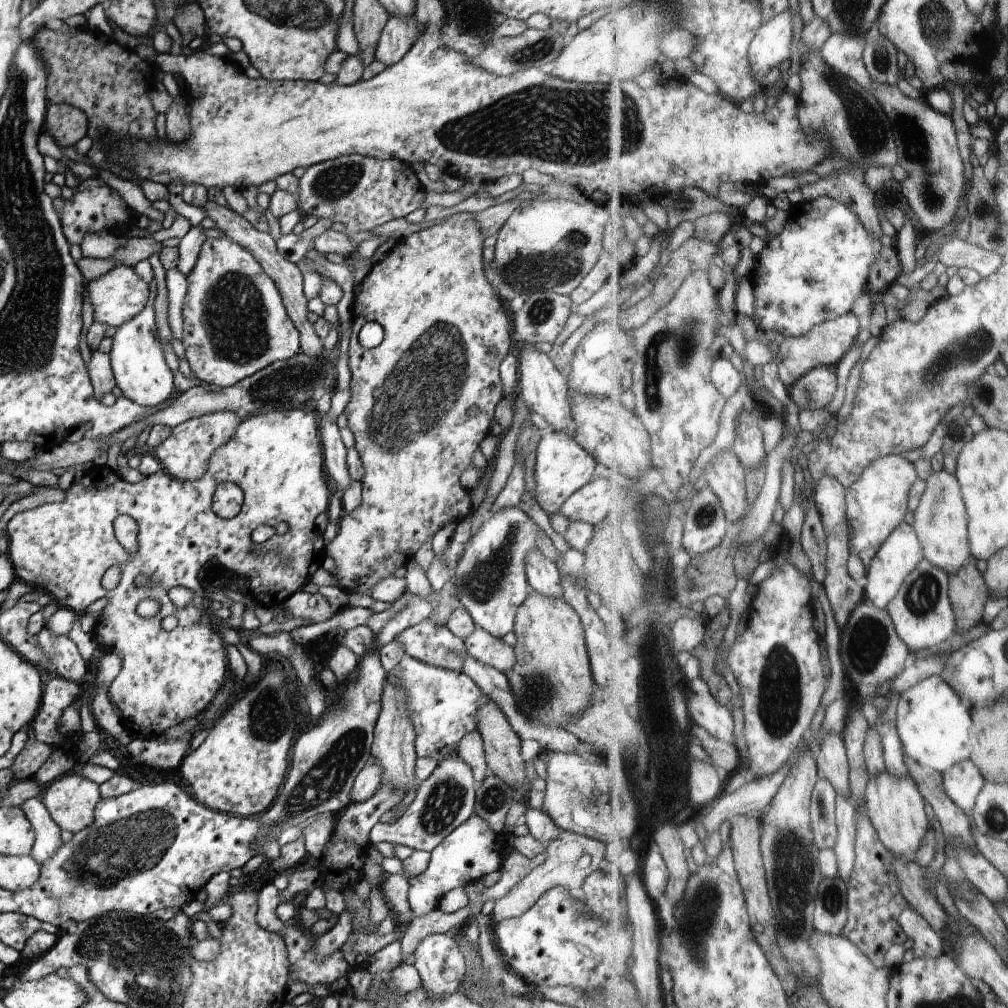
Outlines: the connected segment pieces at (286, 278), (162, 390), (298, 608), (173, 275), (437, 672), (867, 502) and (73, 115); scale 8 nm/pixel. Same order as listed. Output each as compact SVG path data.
M207 201L206 214L217 223L217 228L224 231L231 239L247 248L262 265L267 275L274 281L276 288L281 296L281 301L285 306L287 316L293 320L301 336L301 352L306 353L312 358L319 357L323 353L323 342L316 334L313 324L308 319L308 300L303 293L302 273L297 264L290 262L279 252L277 242L270 235L270 232L263 232L246 218L234 212L230 207L217 206L214 201Z
M157 280L150 282L150 296L147 305L128 322L110 330L113 338L112 349L109 352L115 383L122 390L123 402L131 400L140 406L158 406L170 397L173 389L173 372L166 365L161 350L161 342L155 321L155 298L157 296Z
M300 589L288 598L288 608L295 616L294 618L310 620L312 624L326 622L335 614L327 598L327 594L311 594Z
M178 267L166 273L166 287L168 291L168 323L173 338L182 340L183 334L183 300L188 289L187 276L178 270Z
M408 653L388 673L386 681L393 687L404 689L408 695L417 755L424 758L432 756L438 762L448 755L460 757L458 743L468 732L477 729L475 714L486 698L481 688L464 671L435 667L412 658Z
M891 454L878 459L863 474L863 477L849 488L849 517L852 522L853 540L851 542L854 553L860 553L860 556L871 566L874 557L879 554L879 550L884 543L891 538L894 531L904 524L906 516L911 510L911 494L915 488L915 484L920 480L920 472L918 472L918 464L902 457L902 455Z
M47 105L44 129L53 137L60 148L75 146L87 135L88 119L85 112L72 105Z

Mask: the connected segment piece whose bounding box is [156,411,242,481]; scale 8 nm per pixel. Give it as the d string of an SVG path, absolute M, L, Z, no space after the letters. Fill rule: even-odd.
M230 411L215 412L188 419L172 428L171 436L157 446L156 457L161 462L162 469L172 478L183 481L196 480L204 474L212 453L230 442L241 422Z

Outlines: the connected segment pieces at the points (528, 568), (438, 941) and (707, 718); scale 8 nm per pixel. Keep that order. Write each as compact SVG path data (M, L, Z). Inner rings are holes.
M539 549L526 555L525 571L530 589L549 597L563 596L558 568Z
M451 933L428 935L414 953L421 986L431 997L441 999L460 990L467 962Z
M710 690L708 692L693 692L688 699L690 719L706 727L712 734L721 739L734 741L736 718L732 710Z

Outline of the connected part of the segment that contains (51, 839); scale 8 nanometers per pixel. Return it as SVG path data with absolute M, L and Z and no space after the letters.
M40 796L29 798L20 808L35 830L32 858L42 866L64 844L60 837L61 830L52 820Z

